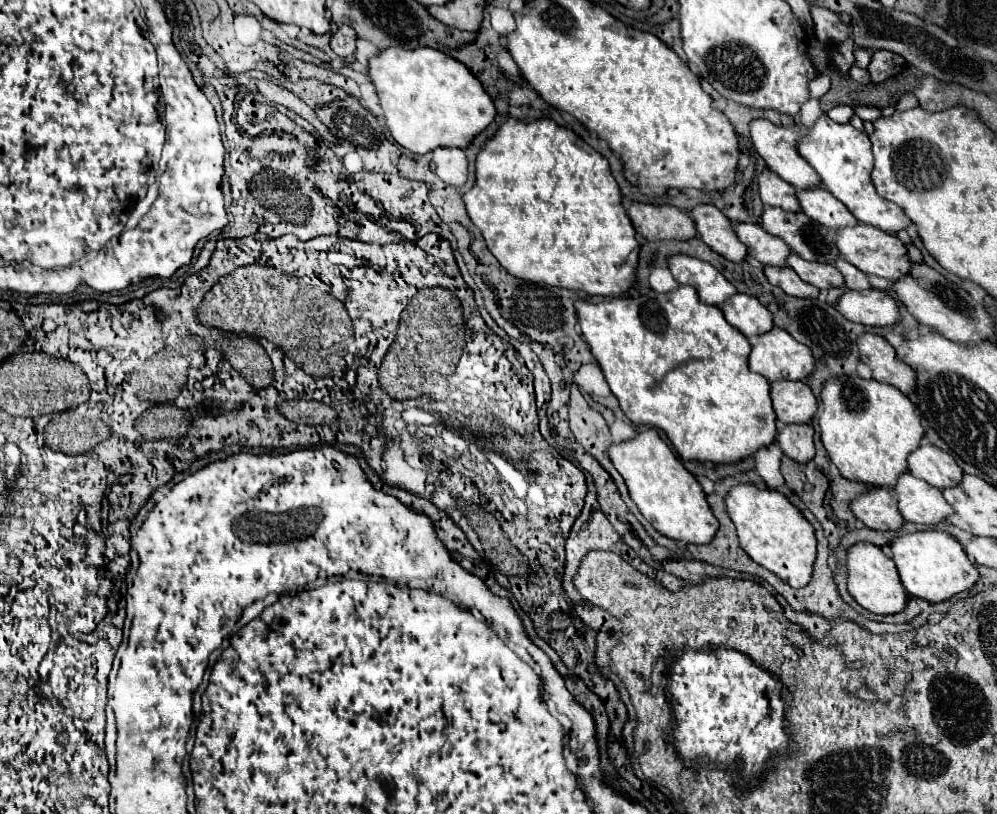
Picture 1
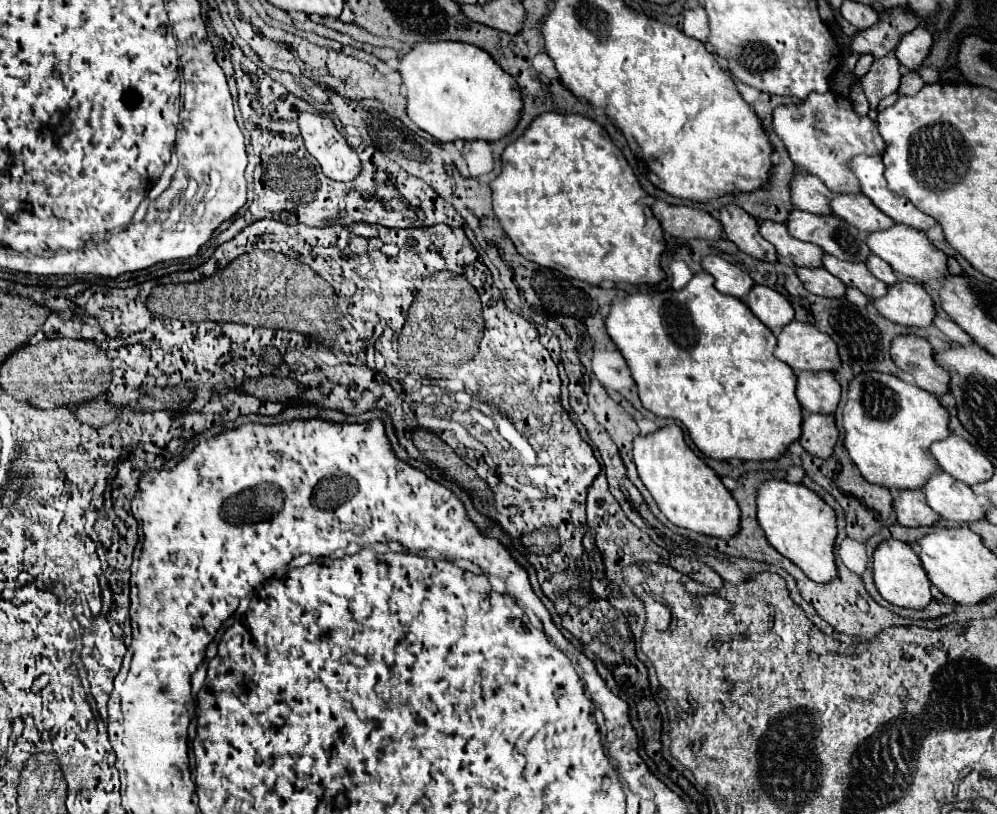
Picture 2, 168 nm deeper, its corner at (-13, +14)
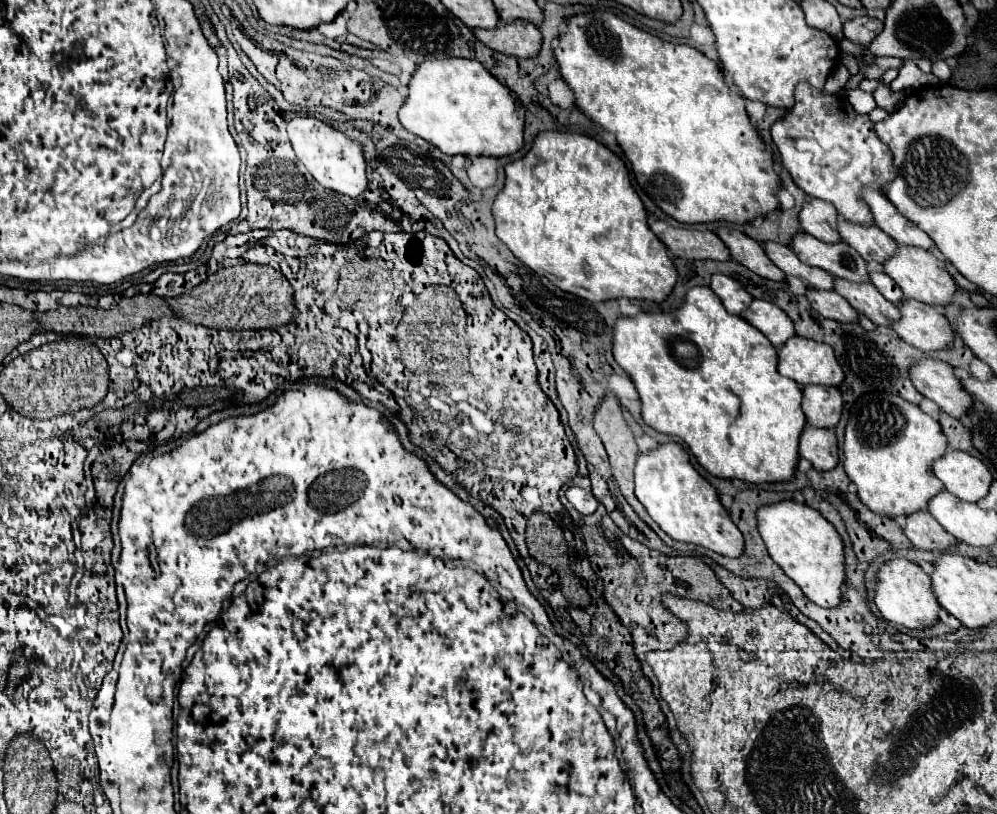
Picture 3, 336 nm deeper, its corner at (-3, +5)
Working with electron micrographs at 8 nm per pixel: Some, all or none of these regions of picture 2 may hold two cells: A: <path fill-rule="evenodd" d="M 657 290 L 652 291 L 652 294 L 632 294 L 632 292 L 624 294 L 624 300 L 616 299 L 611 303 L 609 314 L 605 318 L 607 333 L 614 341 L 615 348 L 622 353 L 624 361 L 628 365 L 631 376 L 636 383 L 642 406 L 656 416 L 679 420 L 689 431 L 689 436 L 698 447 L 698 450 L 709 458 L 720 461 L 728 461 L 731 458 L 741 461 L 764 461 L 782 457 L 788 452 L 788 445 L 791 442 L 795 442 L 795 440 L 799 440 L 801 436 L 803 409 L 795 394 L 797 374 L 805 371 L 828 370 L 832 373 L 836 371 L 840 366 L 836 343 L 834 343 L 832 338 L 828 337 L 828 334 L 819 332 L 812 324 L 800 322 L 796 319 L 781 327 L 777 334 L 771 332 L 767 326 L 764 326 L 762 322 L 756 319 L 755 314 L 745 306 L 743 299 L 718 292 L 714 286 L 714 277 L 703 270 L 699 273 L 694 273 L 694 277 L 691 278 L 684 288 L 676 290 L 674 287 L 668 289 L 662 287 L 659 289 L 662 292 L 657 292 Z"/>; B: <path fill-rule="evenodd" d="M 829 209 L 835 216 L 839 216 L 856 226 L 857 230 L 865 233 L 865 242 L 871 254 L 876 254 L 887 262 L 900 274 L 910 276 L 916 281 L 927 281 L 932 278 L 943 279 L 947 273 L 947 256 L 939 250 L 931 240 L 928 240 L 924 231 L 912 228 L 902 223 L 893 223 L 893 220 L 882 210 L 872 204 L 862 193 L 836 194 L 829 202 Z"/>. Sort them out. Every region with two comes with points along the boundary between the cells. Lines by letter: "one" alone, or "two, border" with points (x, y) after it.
A: two, border (776, 334), (776, 342), (772, 352), (796, 375)
B: two, border (893, 223), (887, 227), (872, 230), (865, 235)

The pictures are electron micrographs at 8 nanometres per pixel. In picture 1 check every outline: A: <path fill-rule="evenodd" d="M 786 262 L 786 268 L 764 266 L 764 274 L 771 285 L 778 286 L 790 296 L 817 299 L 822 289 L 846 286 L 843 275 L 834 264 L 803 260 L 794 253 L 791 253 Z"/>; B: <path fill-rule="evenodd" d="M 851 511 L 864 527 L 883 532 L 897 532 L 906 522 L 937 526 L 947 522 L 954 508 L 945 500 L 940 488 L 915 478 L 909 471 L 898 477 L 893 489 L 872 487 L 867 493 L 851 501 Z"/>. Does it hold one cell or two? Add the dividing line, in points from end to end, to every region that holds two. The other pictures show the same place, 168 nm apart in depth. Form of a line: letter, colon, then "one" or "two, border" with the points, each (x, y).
A: two, border (788, 267), (804, 280), (819, 290)
B: two, border (892, 489), (898, 511), (905, 520)

